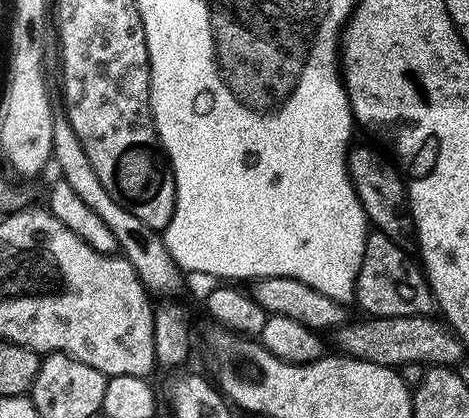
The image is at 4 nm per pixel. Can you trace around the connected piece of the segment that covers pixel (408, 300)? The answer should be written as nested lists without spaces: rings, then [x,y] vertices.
[[[373,230],[369,234],[362,257],[362,269],[358,269],[354,296],[355,306],[360,306],[365,316],[389,319],[433,314],[434,300],[428,288],[428,280],[414,259],[412,264],[411,257],[400,247],[397,240],[386,237],[381,231]]]

